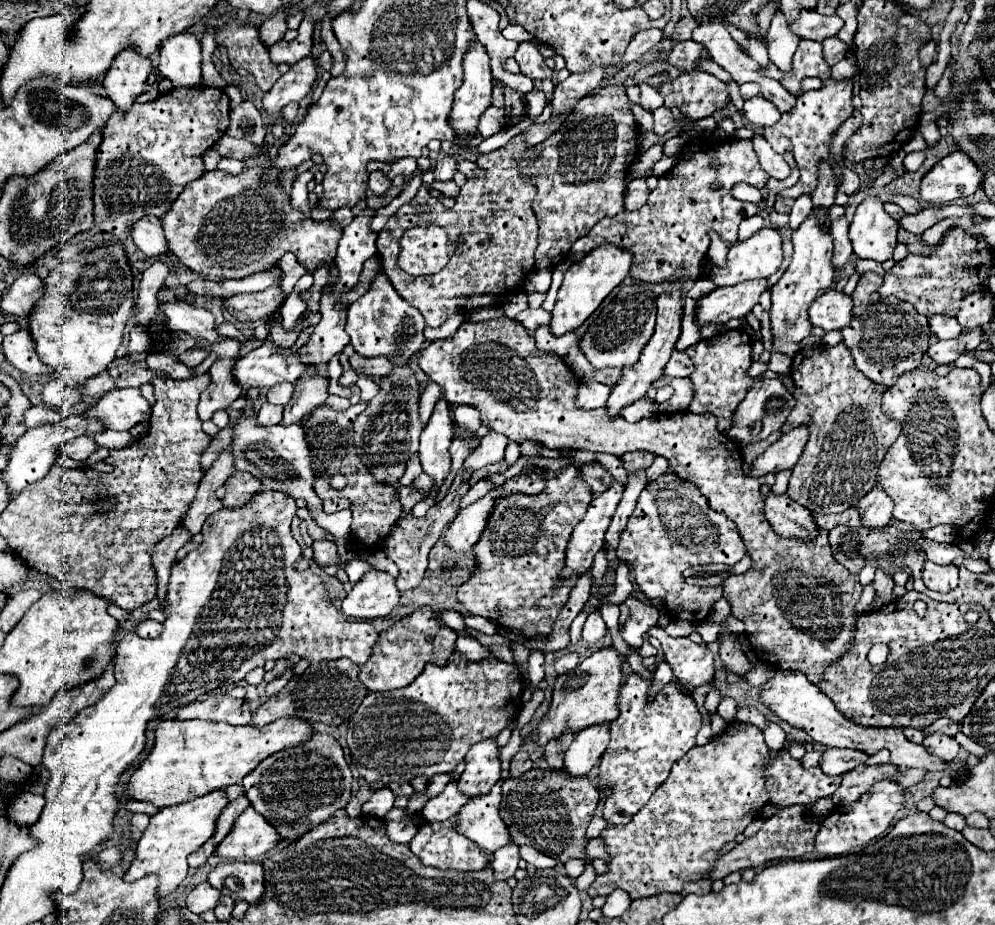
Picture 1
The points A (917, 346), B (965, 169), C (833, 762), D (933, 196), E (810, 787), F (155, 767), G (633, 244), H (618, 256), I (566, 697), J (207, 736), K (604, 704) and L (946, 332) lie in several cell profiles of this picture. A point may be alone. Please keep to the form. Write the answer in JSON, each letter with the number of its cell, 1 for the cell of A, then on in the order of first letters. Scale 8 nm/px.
{"A":1,"B":2,"C":3,"D":2,"E":4,"F":5,"G":6,"H":7,"I":8,"J":5,"K":8,"L":9}

